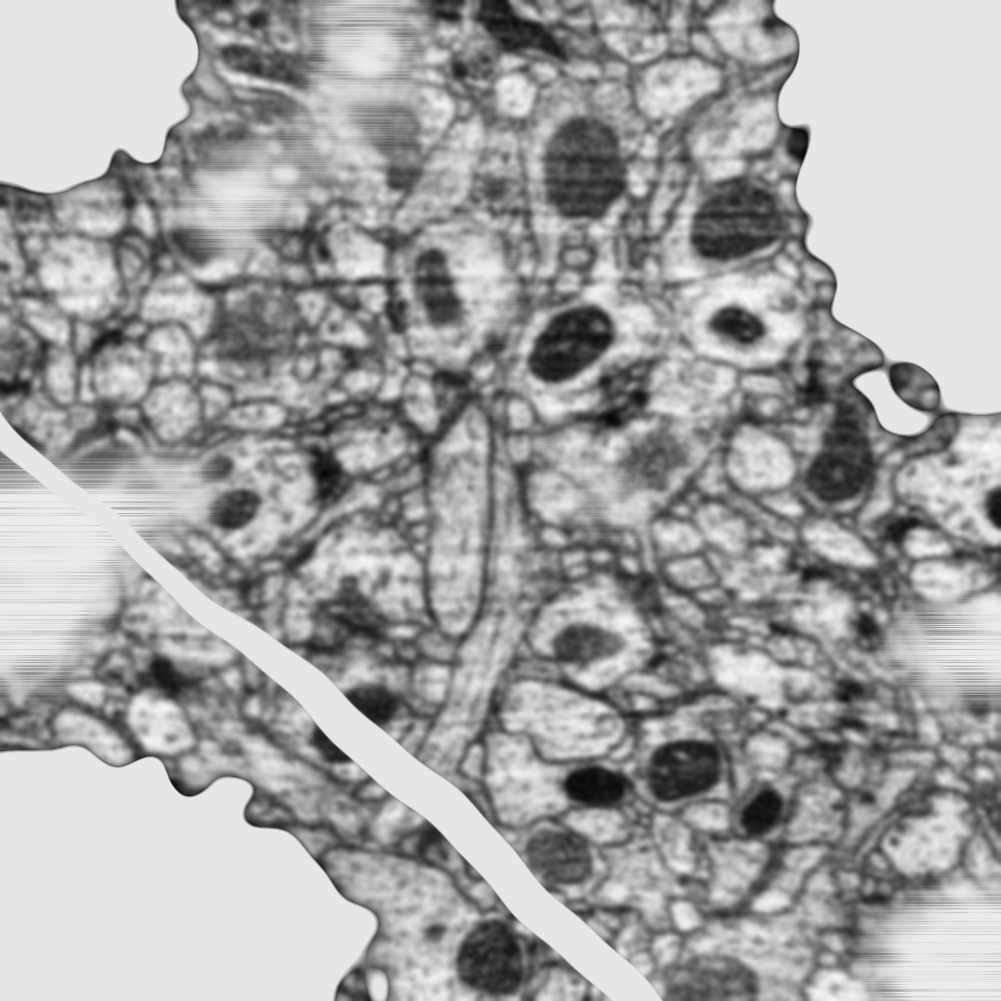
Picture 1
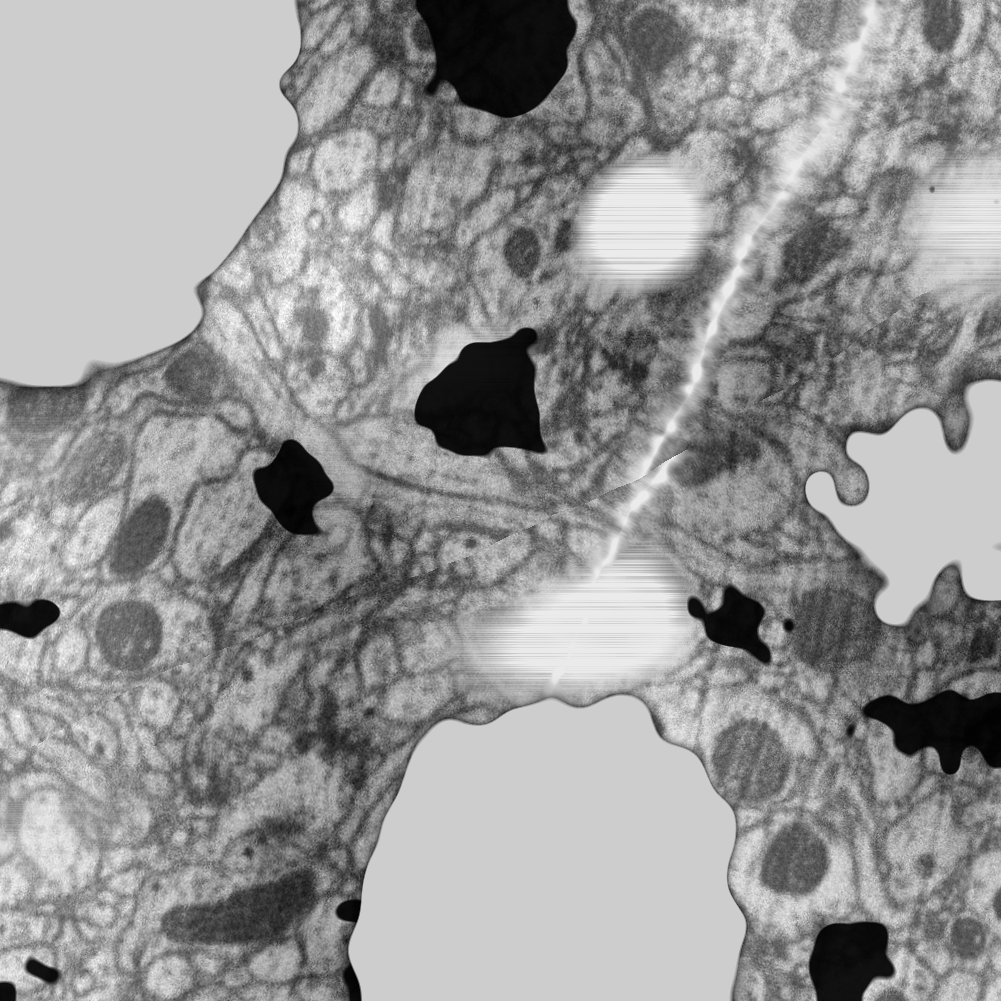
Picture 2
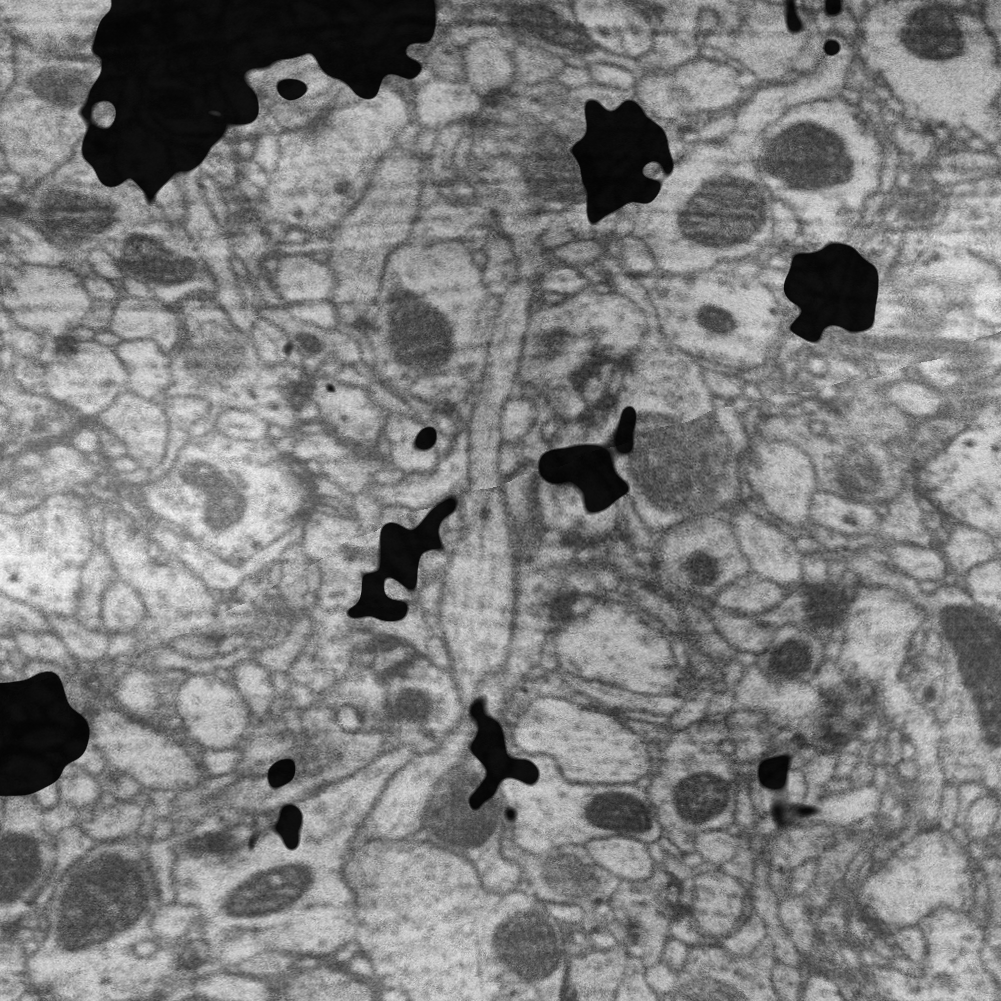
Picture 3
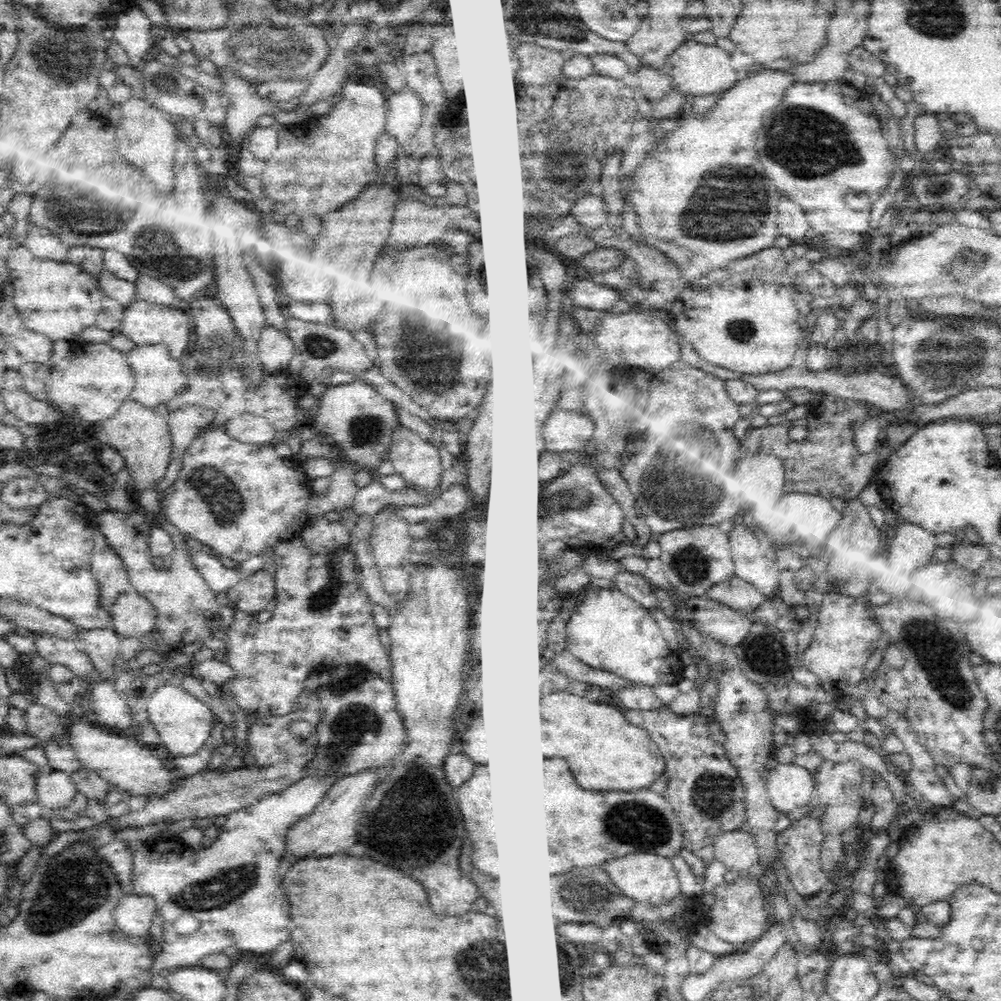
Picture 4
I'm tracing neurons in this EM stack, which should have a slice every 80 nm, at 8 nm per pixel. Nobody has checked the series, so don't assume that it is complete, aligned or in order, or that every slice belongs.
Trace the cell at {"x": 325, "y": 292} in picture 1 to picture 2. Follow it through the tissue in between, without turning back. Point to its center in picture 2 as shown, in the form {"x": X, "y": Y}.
{"x": 687, "y": 351}

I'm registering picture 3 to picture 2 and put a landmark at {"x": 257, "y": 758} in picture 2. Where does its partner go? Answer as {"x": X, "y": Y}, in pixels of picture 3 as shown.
{"x": 843, "y": 684}

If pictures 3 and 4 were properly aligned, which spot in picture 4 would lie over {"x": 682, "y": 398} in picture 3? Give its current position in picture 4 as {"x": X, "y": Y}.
{"x": 711, "y": 411}

